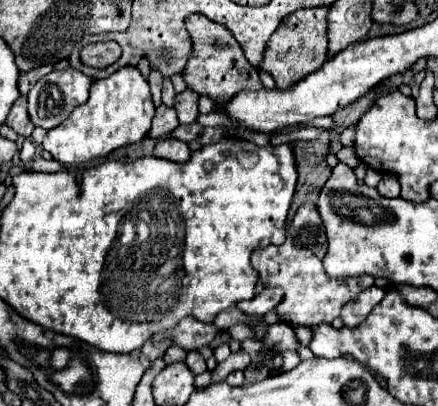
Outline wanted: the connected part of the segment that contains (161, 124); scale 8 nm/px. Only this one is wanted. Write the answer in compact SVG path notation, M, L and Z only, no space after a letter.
M161 104L155 112L155 118L153 118L153 126L151 126L151 132L149 136L151 138L165 138L169 136L175 128L179 126L177 122L177 112L175 108L169 108L165 104Z

